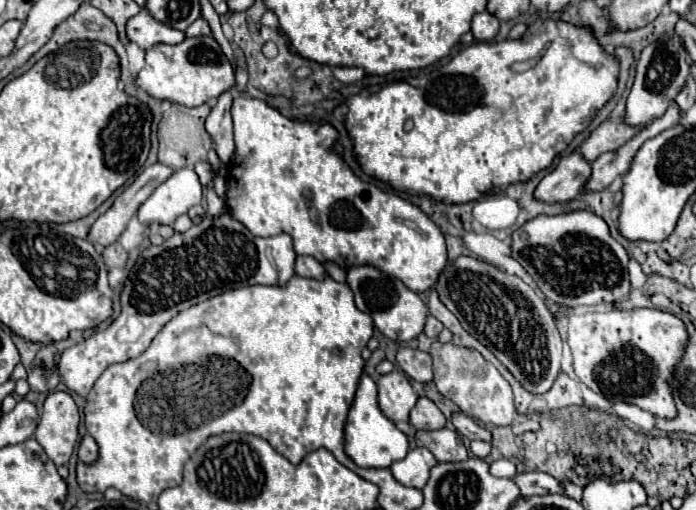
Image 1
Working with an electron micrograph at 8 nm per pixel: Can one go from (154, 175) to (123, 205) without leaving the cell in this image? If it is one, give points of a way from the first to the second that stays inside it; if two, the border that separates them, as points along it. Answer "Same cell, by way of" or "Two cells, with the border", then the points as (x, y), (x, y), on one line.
Same cell, by way of (136, 186)

